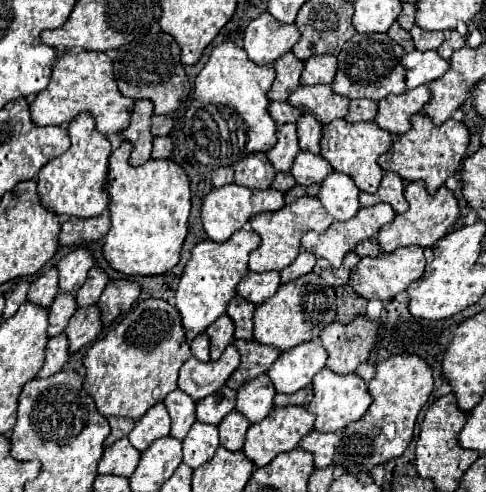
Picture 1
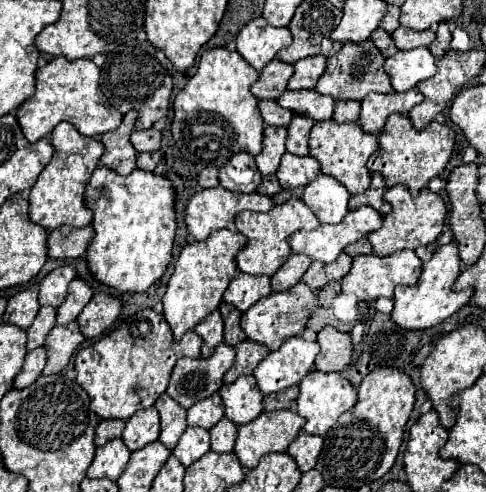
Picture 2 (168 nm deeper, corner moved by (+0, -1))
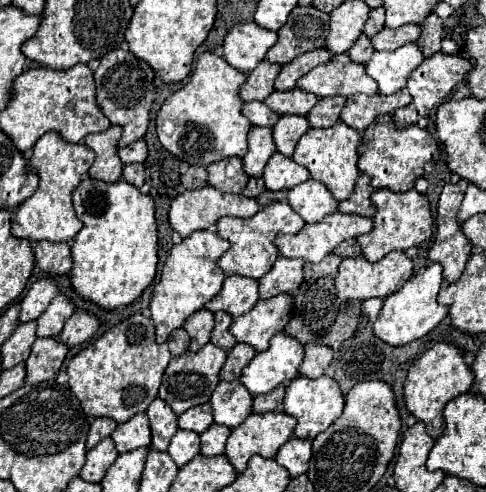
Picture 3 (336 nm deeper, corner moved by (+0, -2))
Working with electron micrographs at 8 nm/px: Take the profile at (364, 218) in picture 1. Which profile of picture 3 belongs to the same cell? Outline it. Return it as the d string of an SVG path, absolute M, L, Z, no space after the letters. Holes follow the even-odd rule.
M332 212L328 214L324 220L316 222L316 224L306 224L298 234L294 236L286 236L280 234L276 240L276 248L282 256L286 258L302 258L306 262L320 262L326 254L330 254L340 242L348 240L348 238L356 238L360 234L368 234L372 230L372 220L364 218L364 216L356 216L356 214L342 214L342 212Z

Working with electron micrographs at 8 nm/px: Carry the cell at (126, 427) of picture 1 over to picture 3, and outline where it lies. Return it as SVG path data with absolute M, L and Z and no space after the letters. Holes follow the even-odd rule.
M96 418L90 424L90 432L88 432L88 440L86 440L86 448L94 448L102 438L110 436L116 428L116 422L112 418Z

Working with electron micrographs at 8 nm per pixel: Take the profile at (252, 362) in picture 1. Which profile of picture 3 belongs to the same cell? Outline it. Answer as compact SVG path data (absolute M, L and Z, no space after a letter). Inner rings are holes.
M236 344L230 352L228 358L220 370L220 380L238 380L242 368L254 358L256 350L248 344Z

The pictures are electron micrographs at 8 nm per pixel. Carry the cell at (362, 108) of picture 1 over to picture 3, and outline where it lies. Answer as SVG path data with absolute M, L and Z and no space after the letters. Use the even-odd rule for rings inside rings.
M342 96L320 98L316 108L312 108L312 112L308 112L308 116L306 116L310 128L330 128L332 124L336 124L340 108L344 106L344 102L346 100Z

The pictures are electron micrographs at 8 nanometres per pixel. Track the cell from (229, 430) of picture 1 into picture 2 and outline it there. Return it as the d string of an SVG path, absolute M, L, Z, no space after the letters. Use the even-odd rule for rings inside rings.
M222 417L212 429L212 451L216 453L232 453L238 437L238 425L234 425L228 417Z

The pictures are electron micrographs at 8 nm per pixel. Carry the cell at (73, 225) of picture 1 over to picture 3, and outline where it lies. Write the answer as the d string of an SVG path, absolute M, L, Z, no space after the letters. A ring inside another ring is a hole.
M38 242L34 244L34 260L36 268L46 274L68 274L72 268L70 244L66 242Z

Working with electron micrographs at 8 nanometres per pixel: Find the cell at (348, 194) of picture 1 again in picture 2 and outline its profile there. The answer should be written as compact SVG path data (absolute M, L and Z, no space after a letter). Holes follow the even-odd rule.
M320 173L310 185L306 185L302 201L318 215L322 223L340 223L348 213L350 193L342 183L336 183L332 175Z

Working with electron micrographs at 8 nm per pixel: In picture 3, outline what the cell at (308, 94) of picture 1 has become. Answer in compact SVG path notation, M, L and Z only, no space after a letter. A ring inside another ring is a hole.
M292 88L288 92L272 92L264 100L264 104L278 114L298 114L298 116L306 116L316 102L318 102L316 96L300 88Z

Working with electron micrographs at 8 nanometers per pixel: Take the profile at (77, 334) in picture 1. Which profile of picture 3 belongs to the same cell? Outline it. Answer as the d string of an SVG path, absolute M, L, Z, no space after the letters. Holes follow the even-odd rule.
M38 338L32 344L32 352L26 360L26 382L24 384L34 386L34 384L54 378L66 354L68 354L68 346L60 344L56 338Z

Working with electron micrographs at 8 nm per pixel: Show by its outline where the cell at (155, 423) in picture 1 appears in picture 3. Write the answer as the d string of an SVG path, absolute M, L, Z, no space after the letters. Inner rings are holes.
M136 414L128 422L122 422L112 432L114 446L120 454L132 452L136 448L150 446L150 424L146 414Z

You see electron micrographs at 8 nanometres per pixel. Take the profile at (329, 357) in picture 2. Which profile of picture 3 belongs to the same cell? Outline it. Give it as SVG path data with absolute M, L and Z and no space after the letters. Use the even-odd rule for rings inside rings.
M308 344L304 346L304 360L298 368L300 374L306 374L308 378L318 378L326 366L332 362L332 350L324 344Z

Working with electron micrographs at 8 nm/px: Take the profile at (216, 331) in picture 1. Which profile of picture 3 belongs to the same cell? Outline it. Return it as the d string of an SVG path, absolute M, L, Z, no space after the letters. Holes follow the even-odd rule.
M198 310L184 322L184 330L190 336L190 346L188 350L196 352L204 344L210 342L210 332L214 328L214 314L210 310Z

